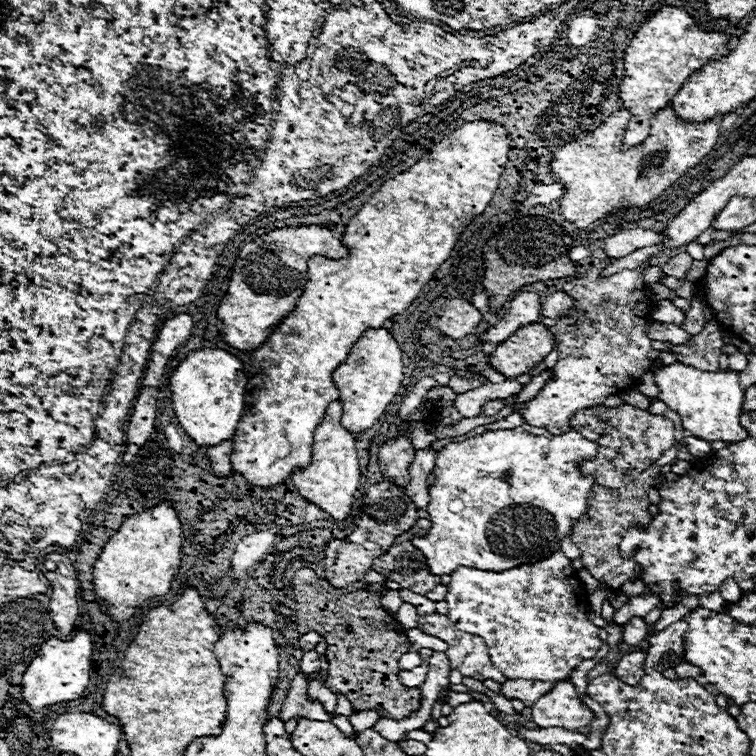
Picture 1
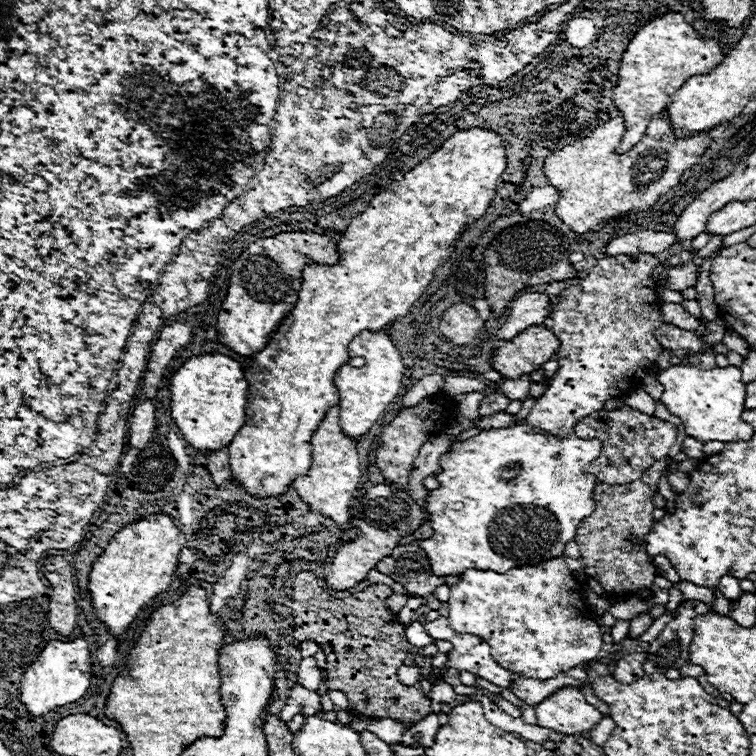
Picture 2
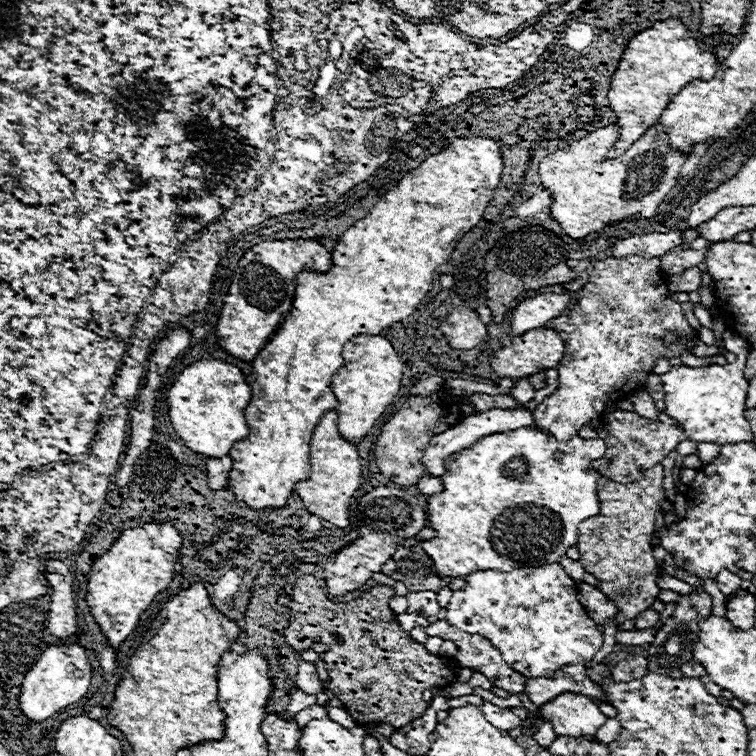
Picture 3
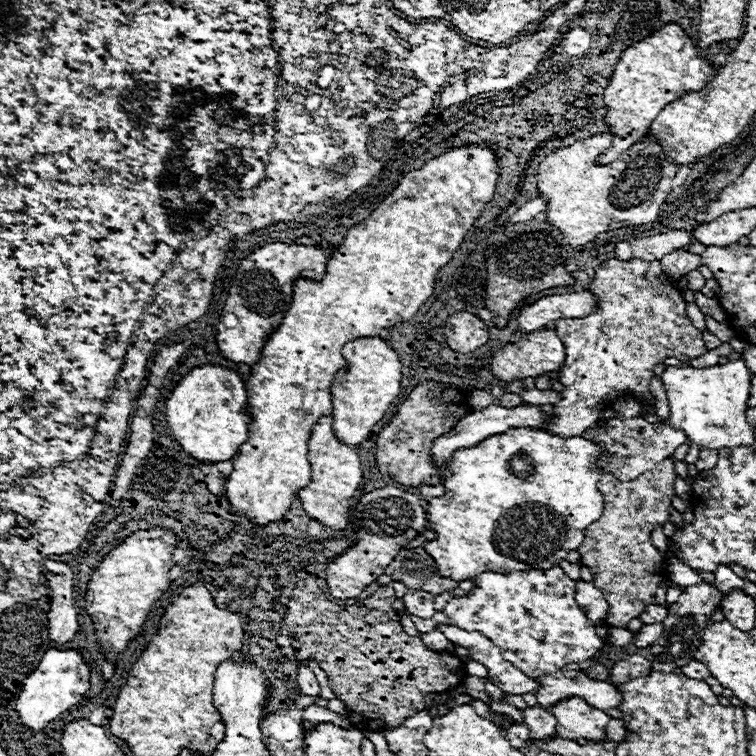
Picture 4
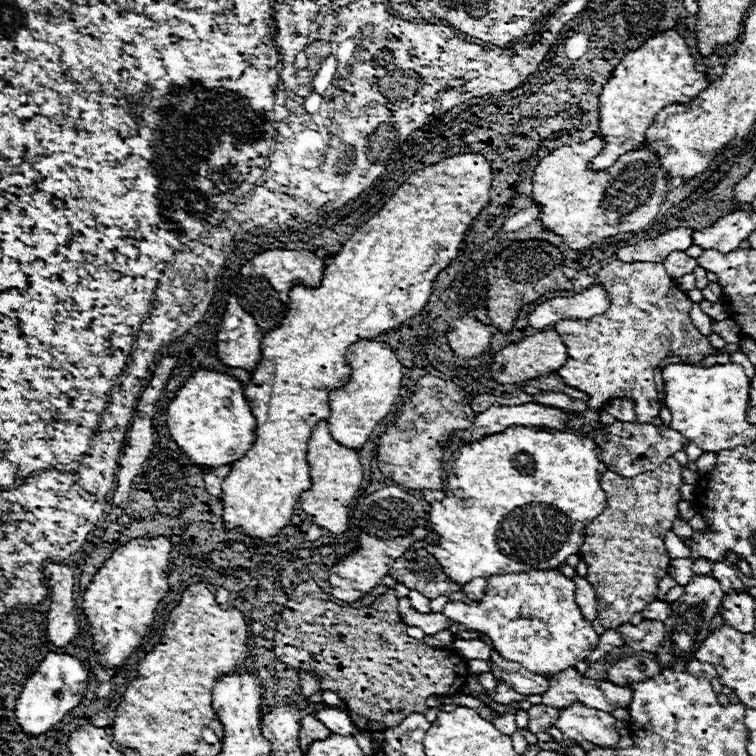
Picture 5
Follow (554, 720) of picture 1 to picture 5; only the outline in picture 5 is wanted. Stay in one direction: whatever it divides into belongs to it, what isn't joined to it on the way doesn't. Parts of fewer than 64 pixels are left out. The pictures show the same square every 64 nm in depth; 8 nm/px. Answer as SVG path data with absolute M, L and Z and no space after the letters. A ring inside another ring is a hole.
M572 704L560 710L556 728L562 732L566 742L592 742L600 748L616 748L620 734L616 728L616 718L610 712L586 708L582 704Z

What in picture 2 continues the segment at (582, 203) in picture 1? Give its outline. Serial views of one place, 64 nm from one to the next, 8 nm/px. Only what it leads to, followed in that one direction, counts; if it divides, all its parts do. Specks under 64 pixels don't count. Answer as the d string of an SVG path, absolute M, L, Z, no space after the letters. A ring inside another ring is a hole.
M664 112L648 124L646 136L634 144L630 152L618 156L612 154L612 150L620 144L622 134L624 120L618 116L544 160L542 172L548 178L548 184L560 192L554 212L576 234L586 234L594 226L632 210L650 210L660 196L678 184L678 178L690 166L698 164L698 158L710 144L708 134L676 140Z

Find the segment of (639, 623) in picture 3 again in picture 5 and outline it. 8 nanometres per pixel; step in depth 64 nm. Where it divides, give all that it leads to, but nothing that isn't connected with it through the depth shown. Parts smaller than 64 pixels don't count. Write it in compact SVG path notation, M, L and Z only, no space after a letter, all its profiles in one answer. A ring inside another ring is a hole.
M654 600L652 604L648 604L646 606L646 610L642 612L642 616L646 618L646 620L666 620L666 618L670 618L670 614L672 614L672 606L668 604L668 602L662 602L662 600Z

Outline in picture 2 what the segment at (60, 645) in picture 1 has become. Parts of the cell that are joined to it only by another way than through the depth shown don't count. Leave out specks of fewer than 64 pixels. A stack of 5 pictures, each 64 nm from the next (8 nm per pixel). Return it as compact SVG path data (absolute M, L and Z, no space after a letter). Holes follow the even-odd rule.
M76 638L74 642L52 640L40 652L38 660L30 664L22 678L22 694L20 702L32 716L44 716L58 706L72 704L80 700L90 686L90 650L84 638Z

